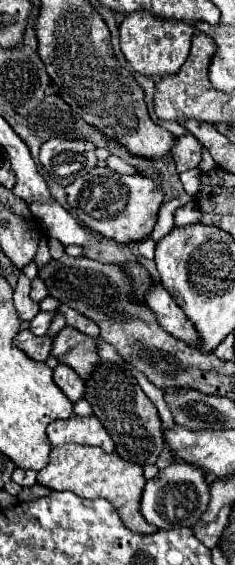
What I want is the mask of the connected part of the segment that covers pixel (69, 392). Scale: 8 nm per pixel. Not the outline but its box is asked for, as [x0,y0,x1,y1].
[54,363,84,401]

